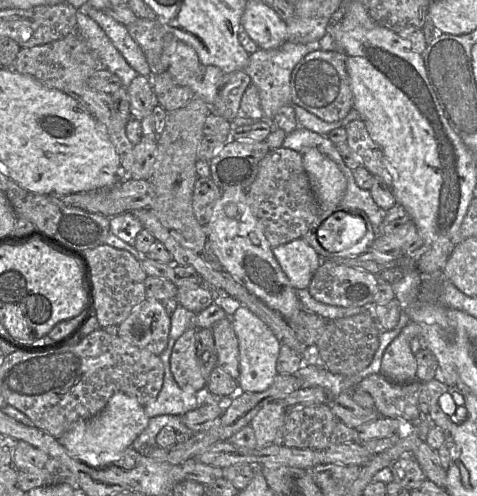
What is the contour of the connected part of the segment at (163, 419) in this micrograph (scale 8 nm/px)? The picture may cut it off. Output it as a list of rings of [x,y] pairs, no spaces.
[[[159,415],[150,418],[148,426],[132,443],[132,447],[141,455],[147,457],[150,450],[158,446],[156,436],[164,427],[172,427],[175,431],[185,434],[189,438],[195,435],[195,432],[182,422],[181,416]]]

